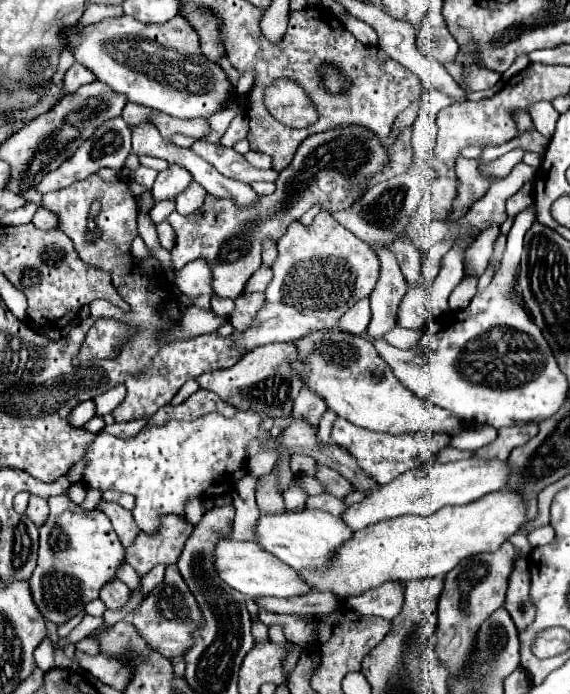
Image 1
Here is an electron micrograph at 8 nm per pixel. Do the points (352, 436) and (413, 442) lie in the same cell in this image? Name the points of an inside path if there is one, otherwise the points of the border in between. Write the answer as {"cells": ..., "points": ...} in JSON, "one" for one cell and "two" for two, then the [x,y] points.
{"cells":"one","points":[[383,436]]}

